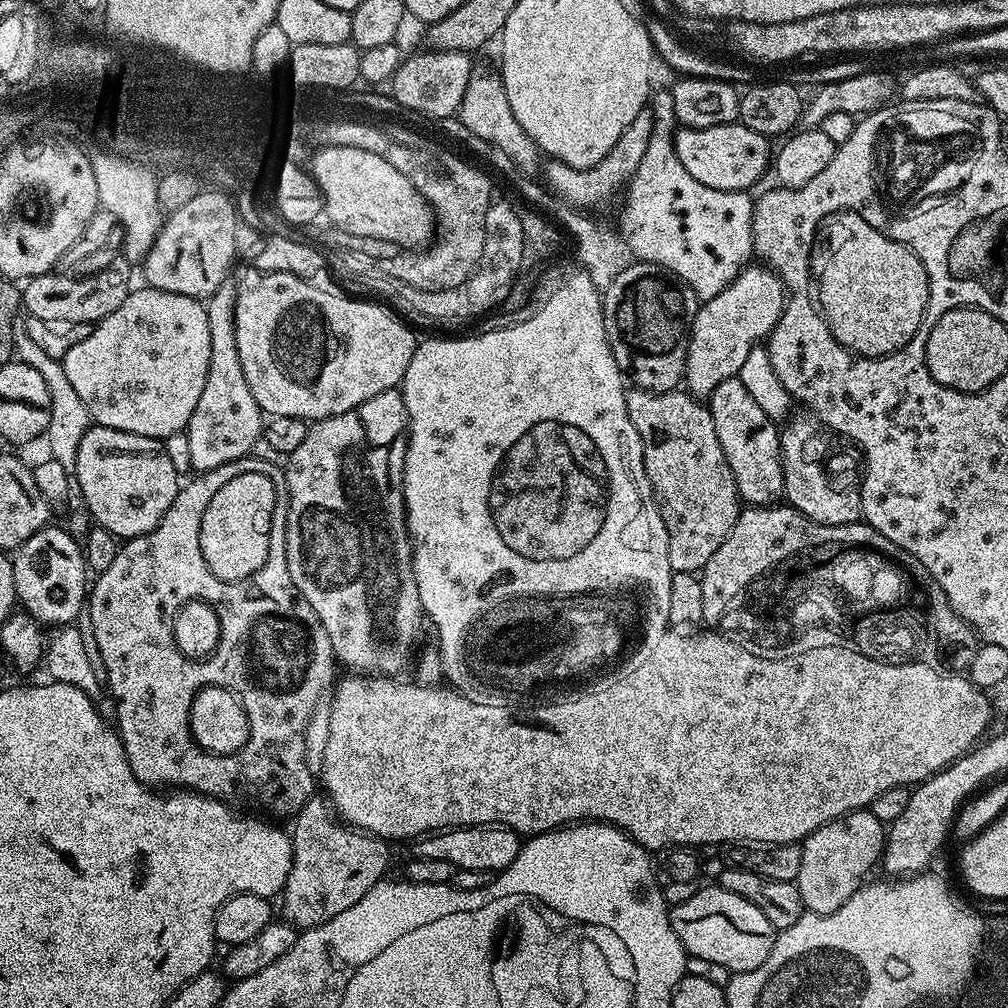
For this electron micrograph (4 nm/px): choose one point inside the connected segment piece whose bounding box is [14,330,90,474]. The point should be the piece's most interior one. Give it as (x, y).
(69, 419)

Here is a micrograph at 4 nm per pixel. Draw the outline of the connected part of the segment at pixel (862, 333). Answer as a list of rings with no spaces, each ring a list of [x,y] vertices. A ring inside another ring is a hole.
[[[835,212],[824,217],[820,227],[816,229],[816,243],[812,246],[811,269],[814,277],[814,292],[818,297],[819,311],[828,323],[830,334],[834,334],[836,341],[848,349],[849,352],[855,352],[858,356],[873,358],[888,356],[892,352],[897,352],[902,346],[906,346],[906,342],[910,342],[910,338],[914,338],[918,326],[924,323],[924,311],[928,305],[928,275],[924,269],[924,263],[905,244],[894,242],[889,236],[879,232],[874,226],[870,226],[870,222],[863,220],[857,212]]]

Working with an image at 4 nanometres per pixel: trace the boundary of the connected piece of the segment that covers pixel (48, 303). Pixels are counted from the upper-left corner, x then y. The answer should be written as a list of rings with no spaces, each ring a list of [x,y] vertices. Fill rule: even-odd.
[[[104,268],[89,276],[61,274],[55,270],[44,276],[36,276],[22,288],[22,308],[28,316],[42,318],[46,322],[82,322],[92,326],[96,321],[114,314],[122,302],[126,302],[130,285],[128,272],[124,268]]]

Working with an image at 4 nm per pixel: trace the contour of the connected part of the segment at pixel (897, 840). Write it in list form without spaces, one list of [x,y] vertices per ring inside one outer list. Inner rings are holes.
[[[955,764],[936,772],[929,780],[922,780],[912,788],[910,803],[899,818],[887,825],[884,838],[882,868],[892,878],[907,878],[923,873],[924,868],[940,852],[944,839],[950,836],[950,829],[956,819],[956,813],[977,790],[983,789],[993,779],[984,772],[954,772]]]

